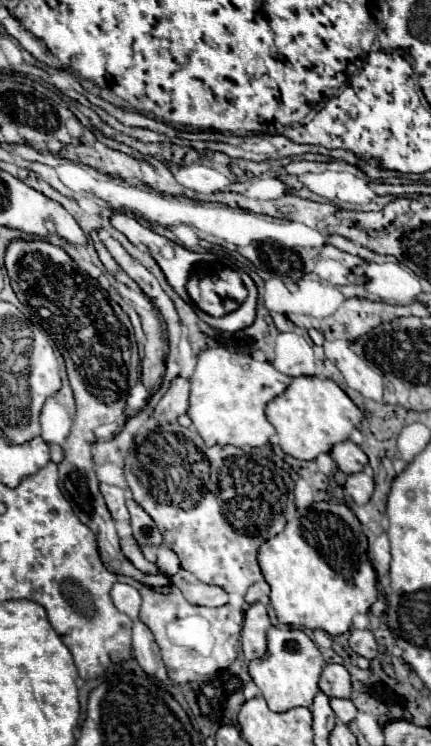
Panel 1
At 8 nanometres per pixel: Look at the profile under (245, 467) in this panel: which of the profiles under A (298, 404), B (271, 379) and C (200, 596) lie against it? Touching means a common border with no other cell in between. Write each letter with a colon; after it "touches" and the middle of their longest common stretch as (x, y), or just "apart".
A: apart
B: touches (216, 444)
C: touches (206, 583)

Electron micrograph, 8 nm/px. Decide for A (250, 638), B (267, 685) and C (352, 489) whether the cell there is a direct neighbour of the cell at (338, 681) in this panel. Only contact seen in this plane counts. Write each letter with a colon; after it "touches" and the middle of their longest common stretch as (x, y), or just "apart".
A: apart
B: touches (319, 676)
C: apart

